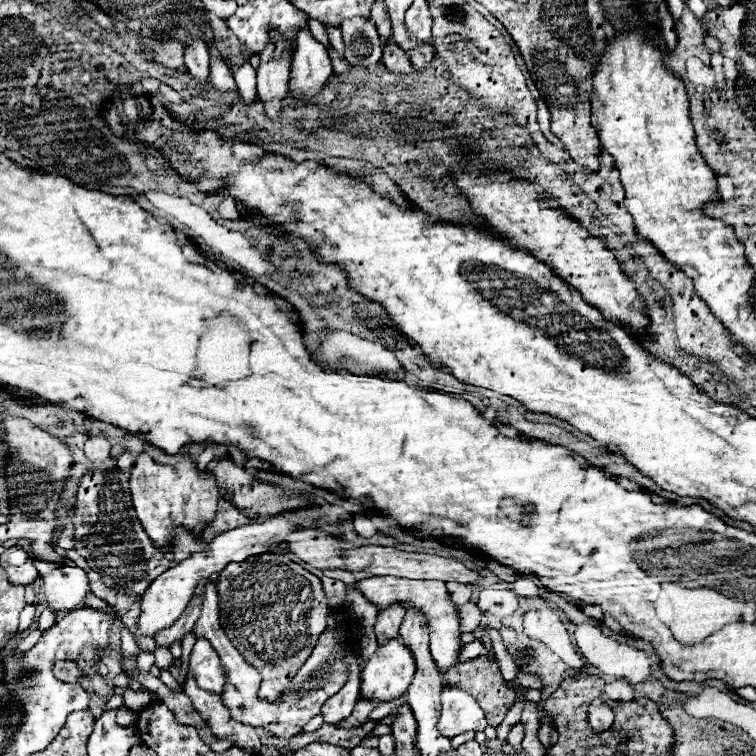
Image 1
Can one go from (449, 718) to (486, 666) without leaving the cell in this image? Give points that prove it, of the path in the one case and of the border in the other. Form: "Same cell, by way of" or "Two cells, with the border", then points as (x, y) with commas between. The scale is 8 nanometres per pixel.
Two cells, with the border (444, 684), (460, 688), (472, 695), (478, 702), (478, 705), (484, 710), (489, 725)

